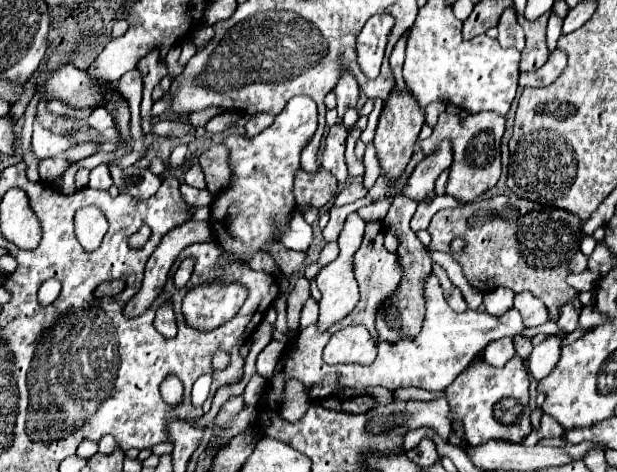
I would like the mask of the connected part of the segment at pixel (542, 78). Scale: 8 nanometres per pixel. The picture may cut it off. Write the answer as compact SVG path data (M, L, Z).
M556 49L553 51L547 60L547 62L538 70L534 72L524 72L520 74L520 86L546 86L550 84L552 80L556 80L558 76L563 72L567 66L567 56L564 51Z

